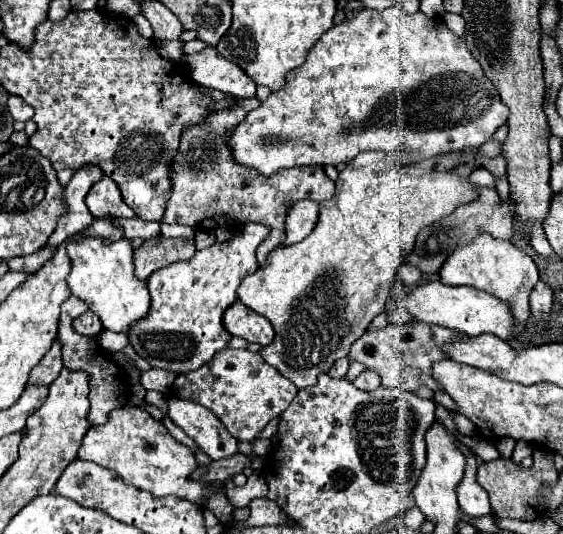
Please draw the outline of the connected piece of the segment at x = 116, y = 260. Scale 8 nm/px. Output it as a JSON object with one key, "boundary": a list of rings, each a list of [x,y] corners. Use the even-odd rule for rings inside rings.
{"boundary":[[[81,238],[67,246],[71,258],[71,272],[67,284],[71,294],[89,304],[103,328],[111,332],[129,332],[131,324],[145,318],[151,308],[151,296],[147,284],[133,274],[133,248],[131,240],[123,238],[113,244],[105,244],[101,238]]]}

